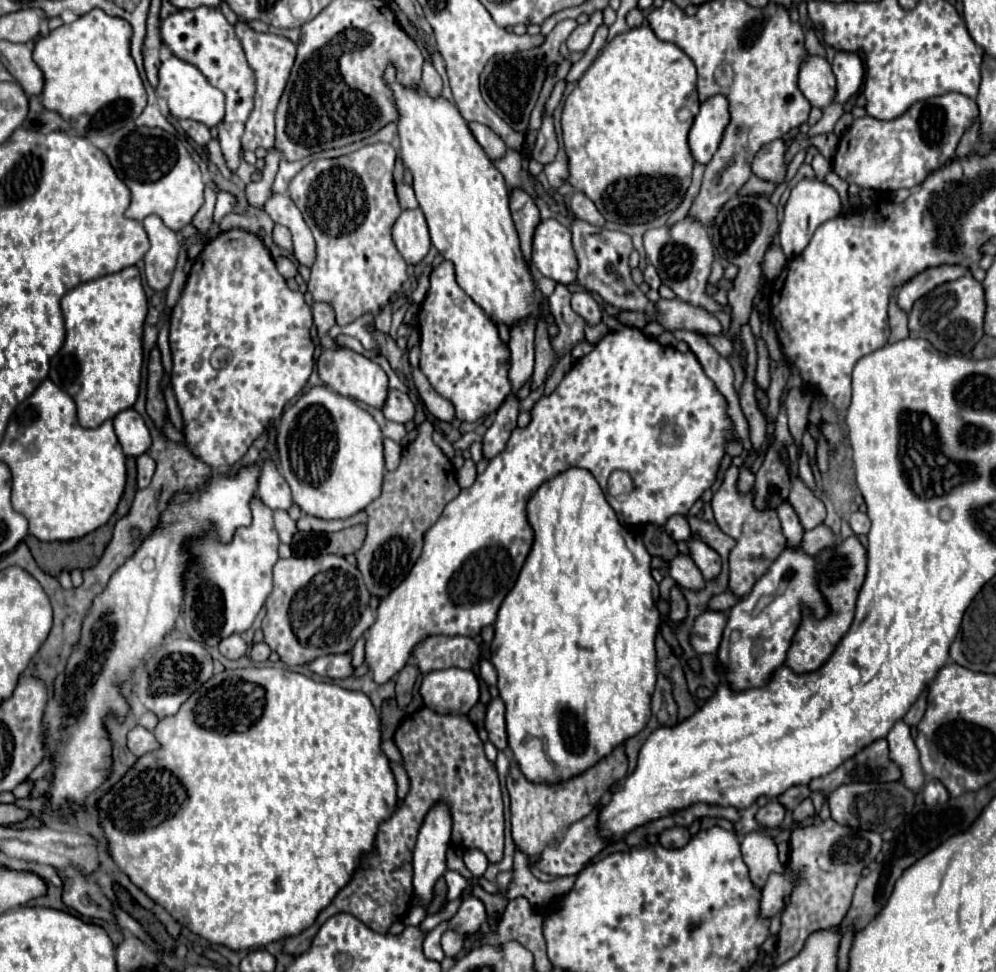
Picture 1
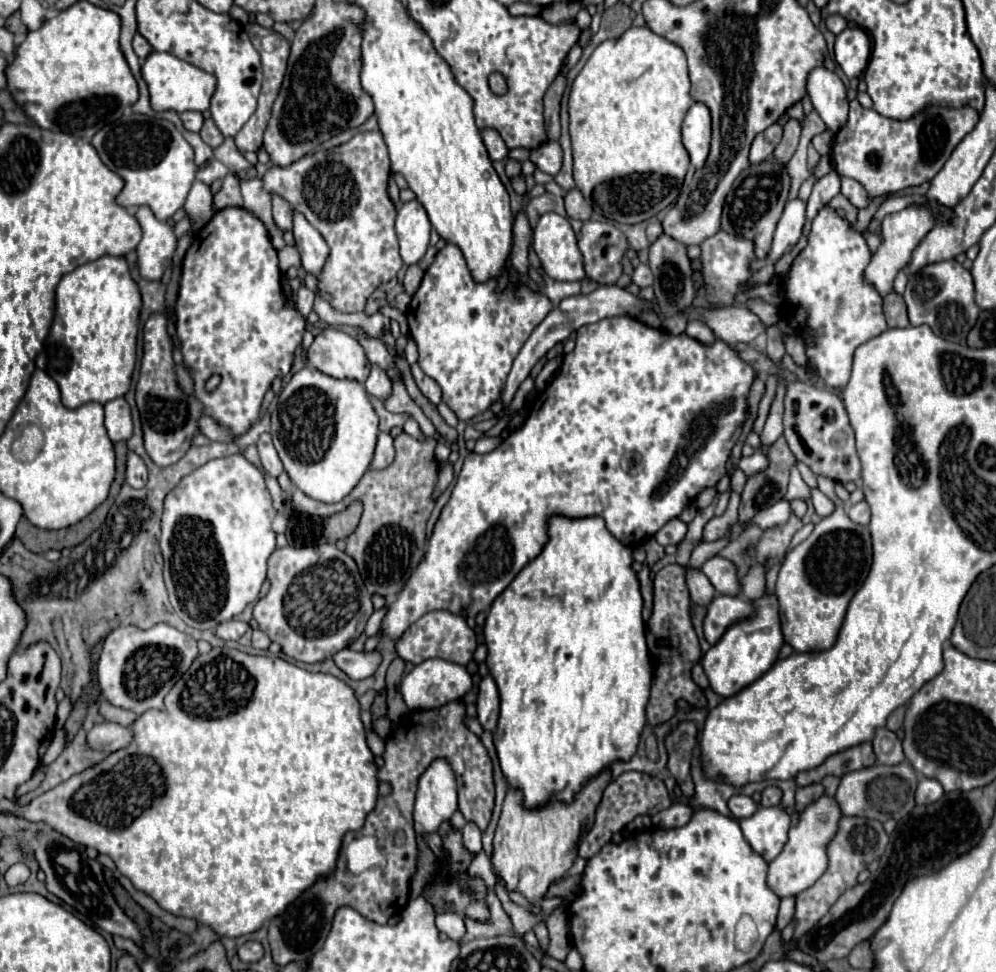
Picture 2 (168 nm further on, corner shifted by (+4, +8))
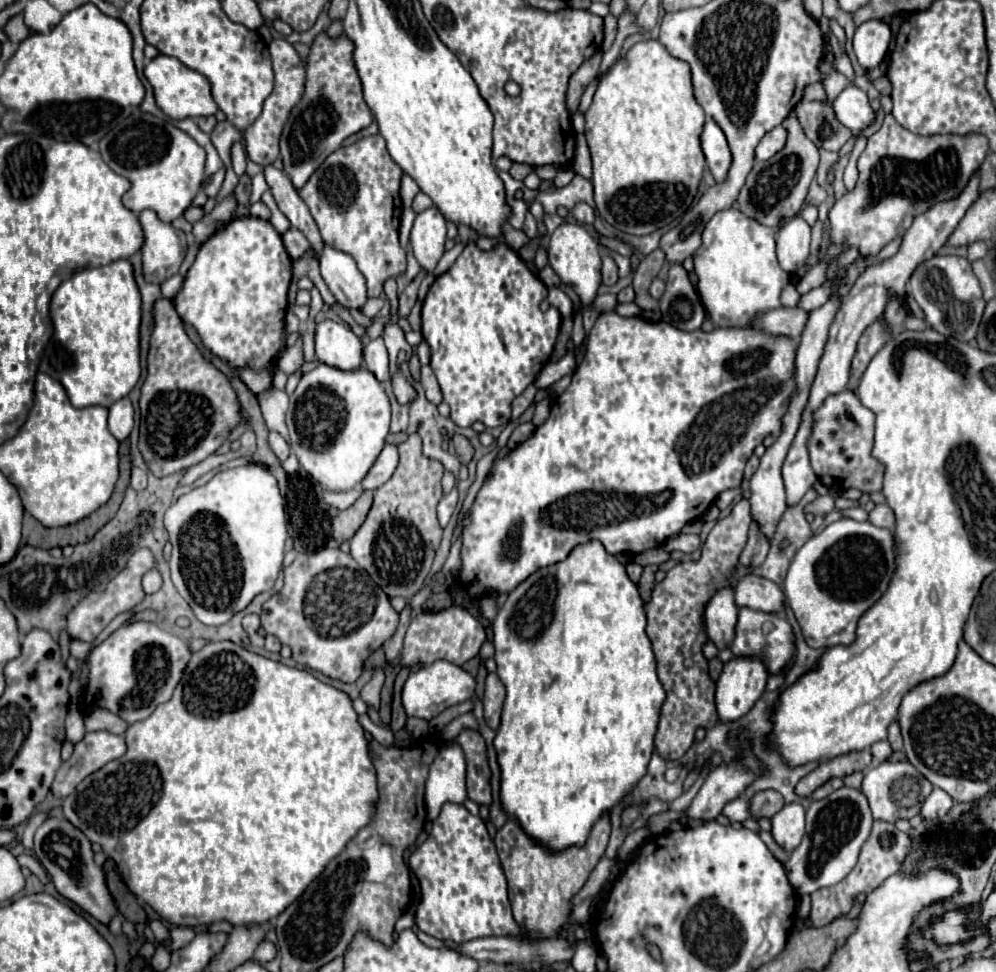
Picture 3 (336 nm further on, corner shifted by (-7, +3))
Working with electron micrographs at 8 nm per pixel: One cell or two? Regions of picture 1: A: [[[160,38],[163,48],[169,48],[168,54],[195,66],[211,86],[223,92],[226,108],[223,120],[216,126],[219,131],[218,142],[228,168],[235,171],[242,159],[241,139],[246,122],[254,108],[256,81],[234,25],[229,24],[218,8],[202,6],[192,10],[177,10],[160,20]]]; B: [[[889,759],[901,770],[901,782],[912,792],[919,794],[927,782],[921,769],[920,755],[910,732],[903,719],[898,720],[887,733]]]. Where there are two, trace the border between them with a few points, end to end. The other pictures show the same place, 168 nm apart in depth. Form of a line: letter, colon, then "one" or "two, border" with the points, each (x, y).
A: one
B: one

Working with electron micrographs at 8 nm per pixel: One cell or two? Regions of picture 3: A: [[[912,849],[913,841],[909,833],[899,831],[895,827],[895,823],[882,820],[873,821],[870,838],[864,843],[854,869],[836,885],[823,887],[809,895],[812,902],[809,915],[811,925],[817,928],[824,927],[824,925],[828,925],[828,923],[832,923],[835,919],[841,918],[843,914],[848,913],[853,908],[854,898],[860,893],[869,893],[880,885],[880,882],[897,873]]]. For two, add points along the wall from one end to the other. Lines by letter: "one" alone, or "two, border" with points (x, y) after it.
A: one

